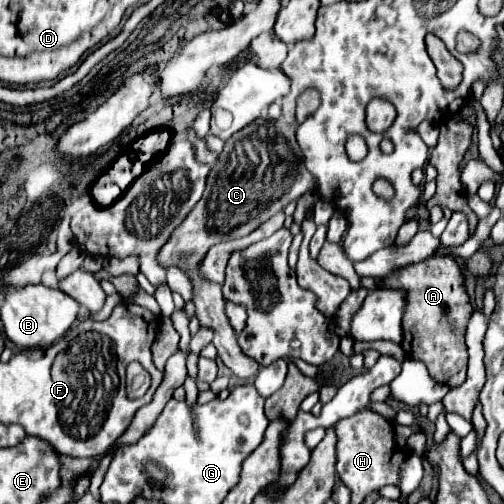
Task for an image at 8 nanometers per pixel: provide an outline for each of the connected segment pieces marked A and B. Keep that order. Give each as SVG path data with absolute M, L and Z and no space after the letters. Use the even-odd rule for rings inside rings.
M429 257L427 261L419 261L413 265L407 265L383 279L385 287L403 287L407 289L407 305L405 305L405 315L403 315L403 341L401 347L409 359L417 359L427 365L429 375L445 385L457 387L467 379L467 345L465 345L465 327L467 327L467 317L471 317L471 305L469 297L465 293L461 269L455 263L453 257Z
M37 283L9 291L1 307L1 319L7 339L11 339L17 347L47 347L63 337L63 333L77 319L77 311L79 303L73 297L69 297L61 289L51 289Z

